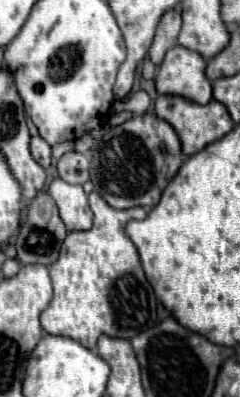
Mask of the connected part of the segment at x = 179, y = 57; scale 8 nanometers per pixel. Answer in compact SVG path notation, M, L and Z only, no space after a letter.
M181 45L171 47L159 67L159 75L155 77L157 93L181 95L201 105L209 103L213 89L211 81L205 77L205 67L207 61L199 53Z

